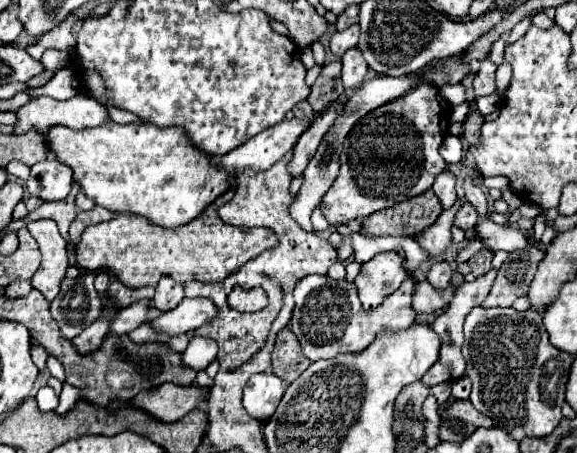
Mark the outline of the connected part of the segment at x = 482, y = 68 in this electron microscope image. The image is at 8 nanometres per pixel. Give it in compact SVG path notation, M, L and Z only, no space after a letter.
M489 57L479 61L479 71L473 79L475 95L491 95L495 91L495 69L497 65Z

